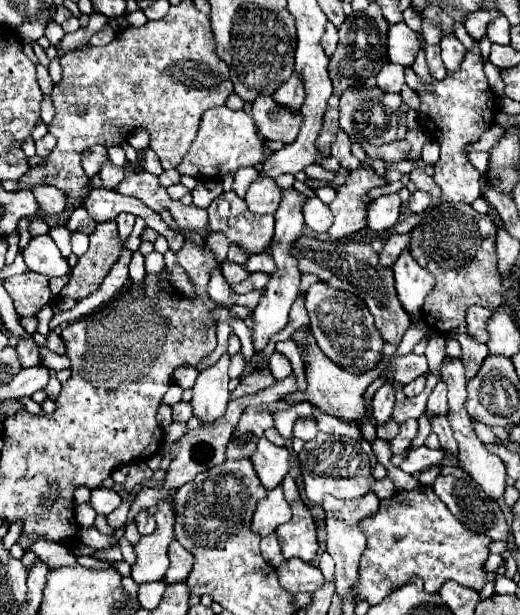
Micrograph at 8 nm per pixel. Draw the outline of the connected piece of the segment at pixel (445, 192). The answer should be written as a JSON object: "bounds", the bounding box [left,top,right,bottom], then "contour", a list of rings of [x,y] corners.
{"bounds":[412,40,494,204],"contour":[[[474,40],[474,48],[466,50],[466,56],[462,60],[462,66],[456,72],[448,72],[444,80],[432,78],[424,52],[420,52],[412,64],[412,70],[420,78],[422,84],[430,86],[432,90],[418,92],[420,96],[420,108],[418,108],[418,122],[420,126],[428,128],[432,140],[440,146],[440,160],[434,164],[434,182],[442,188],[442,200],[448,202],[466,202],[472,204],[478,196],[482,196],[480,190],[480,172],[472,166],[468,158],[466,146],[478,142],[482,134],[490,128],[494,122],[494,94],[488,86],[488,78],[482,70],[482,52],[478,40]]]}

